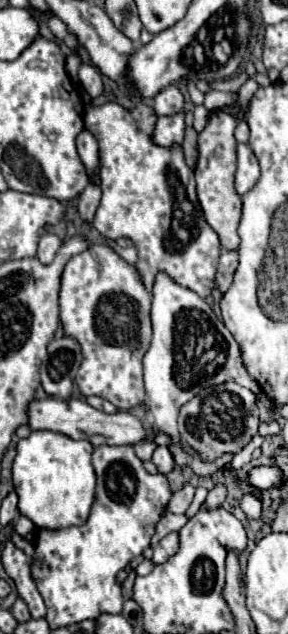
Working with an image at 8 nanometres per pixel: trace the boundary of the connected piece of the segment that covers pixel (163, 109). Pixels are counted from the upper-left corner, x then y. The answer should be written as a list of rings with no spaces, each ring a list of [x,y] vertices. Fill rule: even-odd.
[[[170,85],[154,97],[154,109],[158,115],[174,115],[184,109],[184,95],[176,85]]]

